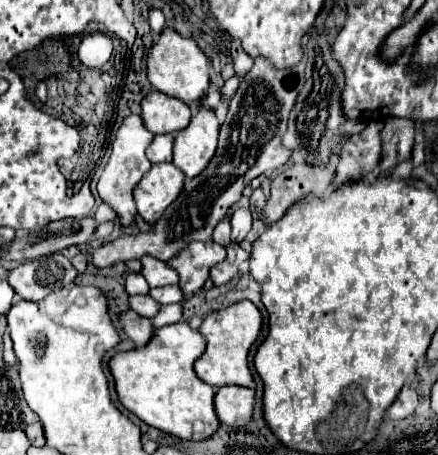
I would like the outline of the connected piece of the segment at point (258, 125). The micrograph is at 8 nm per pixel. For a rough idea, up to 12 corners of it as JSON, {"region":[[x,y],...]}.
{"region":[[305,59],[241,77],[207,169],[149,233],[121,235],[95,267],[211,241],[247,181],[293,155],[281,139]]}

